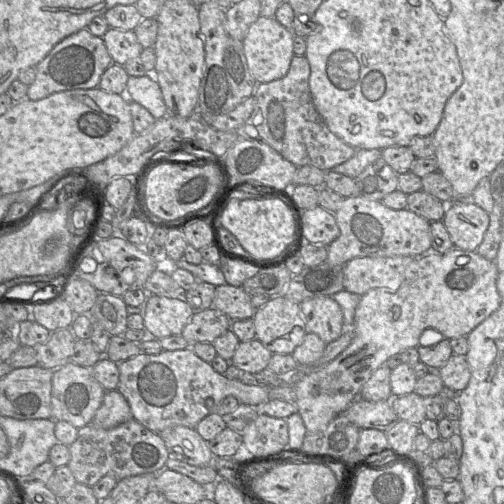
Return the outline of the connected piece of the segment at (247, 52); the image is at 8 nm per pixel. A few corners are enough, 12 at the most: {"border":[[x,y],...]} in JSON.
{"border":[[275,17],[259,18],[242,40],[257,84],[283,78],[294,34]]}

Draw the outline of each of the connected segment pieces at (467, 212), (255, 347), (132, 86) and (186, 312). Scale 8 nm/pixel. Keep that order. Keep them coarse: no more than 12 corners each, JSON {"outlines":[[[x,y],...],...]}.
{"outlines":[[[470,199],[442,219],[454,247],[476,251],[489,214]],[[259,340],[240,342],[230,363],[255,374],[273,353]],[[146,75],[129,76],[132,100],[156,120],[167,115],[160,86]],[[153,295],[144,329],[180,334],[194,313],[186,301]]]}

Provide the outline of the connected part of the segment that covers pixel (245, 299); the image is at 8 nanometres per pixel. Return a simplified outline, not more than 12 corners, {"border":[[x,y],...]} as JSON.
{"border":[[216,286],[210,308],[232,321],[250,319],[251,295],[241,286]]}

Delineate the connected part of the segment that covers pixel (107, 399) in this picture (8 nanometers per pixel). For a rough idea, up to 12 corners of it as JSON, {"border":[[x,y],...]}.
{"border":[[107,390],[91,425],[111,429],[132,419],[118,390]]}

